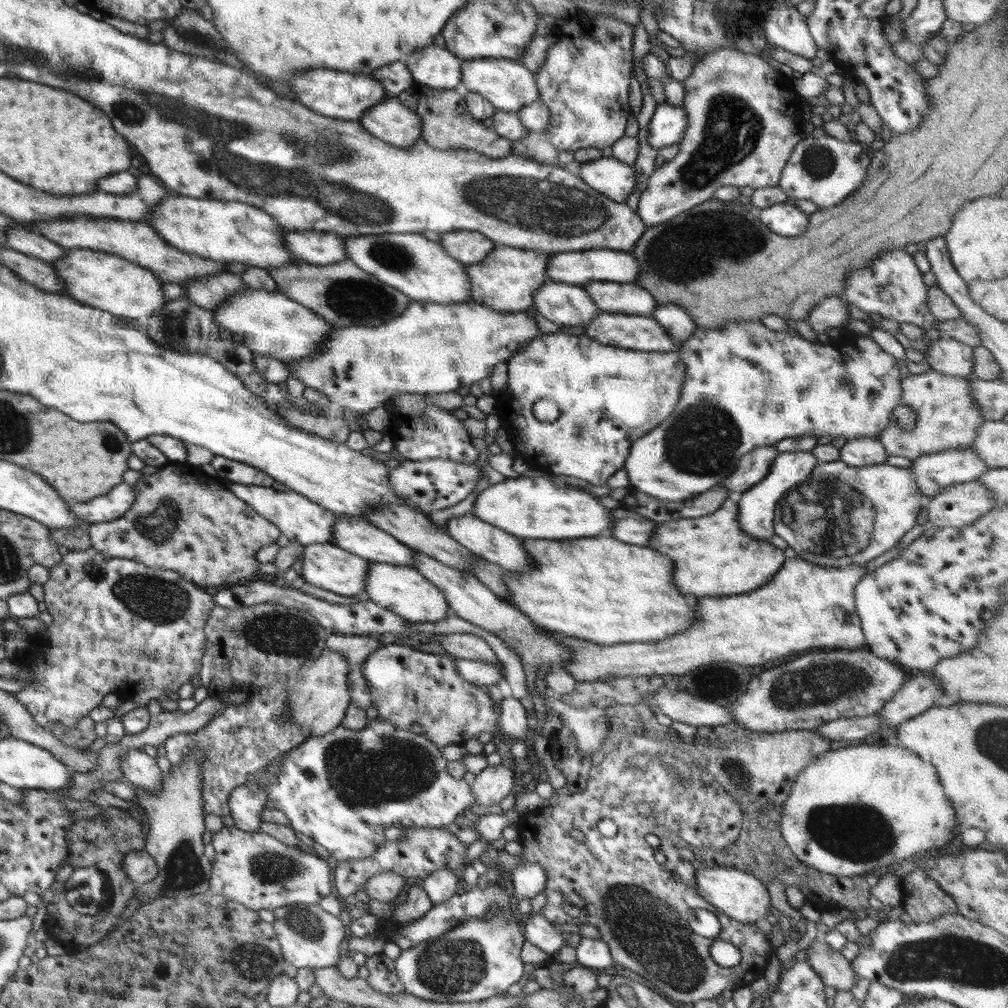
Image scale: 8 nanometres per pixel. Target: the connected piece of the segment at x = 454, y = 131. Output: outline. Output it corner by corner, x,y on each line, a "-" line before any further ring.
414,82
396,97
421,118
422,139
428,146
440,150
474,150
488,158
504,158
508,154
516,154
516,143
500,137
492,127
486,127
475,119
469,113
465,98
456,89
437,89

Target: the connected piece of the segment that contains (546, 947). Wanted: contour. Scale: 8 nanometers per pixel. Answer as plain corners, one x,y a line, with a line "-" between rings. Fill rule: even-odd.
539,912
531,913
524,924
526,942
534,944
548,954
558,952
565,946
565,934
560,932
553,923
546,920

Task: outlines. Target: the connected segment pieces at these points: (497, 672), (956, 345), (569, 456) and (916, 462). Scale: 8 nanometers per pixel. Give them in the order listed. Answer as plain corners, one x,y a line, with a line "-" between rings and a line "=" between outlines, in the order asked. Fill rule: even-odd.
456,659
455,664
462,679
480,687
496,685
506,676
502,663
492,665
474,660
=
946,337
927,341
926,344
927,347
922,347
924,362
928,362
931,368
950,376
972,376
972,346
=
560,330
557,333
542,334
539,337
528,341
525,344
525,347
521,348
518,352
515,352
515,355
512,355
511,359
507,362
507,374
508,390
506,390
506,398
508,398
508,402
506,402
506,404
510,404
510,410
512,410
512,412
510,412
512,416
508,416
508,424
514,426
514,428
518,430
518,432
510,433
514,434
514,450
516,451
517,456
524,460
532,470
546,470
548,474
552,472
552,474
558,474
558,476
560,476
560,474
564,474
564,476
575,476
576,478
586,480
586,482
589,482
592,485
602,486
607,484
607,480
610,476
625,465
625,460
629,455
632,443
641,436
644,436
649,430
656,428
656,425
660,424
660,421
664,421
668,416
672,415
674,407
681,395
681,388
685,379
685,364
682,362
680,355
676,351
635,351
630,348
625,349
616,347
614,344
600,344
595,340
587,339
585,335
569,336
568,334
562,334
562,331
-
616,378
622,380
622,382
624,382
624,380
630,380
632,384
640,384
640,386
644,386
644,382
654,384
654,392
650,390
650,394
656,394
654,400
650,400
650,398
652,398
650,394
648,394
648,396
622,396
622,386
618,386
618,384
614,382
-
541,398
552,399
558,404
559,416
554,422
540,422
540,420
536,420
536,418
532,416
532,406
534,406
534,402
=
971,448
920,455
911,461
909,471
924,497
936,496
951,484
977,479
989,468

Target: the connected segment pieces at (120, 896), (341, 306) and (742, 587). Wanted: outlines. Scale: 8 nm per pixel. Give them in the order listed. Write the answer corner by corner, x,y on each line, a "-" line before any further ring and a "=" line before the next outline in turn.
110,805
100,806
88,819
80,819
71,826
67,834
70,852
59,864
55,882
41,894
48,914
48,920
44,920
42,928
54,938
53,941
56,940
71,952
78,951
96,944
121,922
130,911
130,900
137,888
124,872
123,856
130,851
142,851
146,835
145,821
138,821
127,810
=
347,258
320,266
301,262
284,268
270,268
267,272
276,282
280,293
313,310
336,328
354,325
375,327
396,318
411,303
409,296
368,275
=
728,498
712,514
657,523
647,547
668,556
675,566
673,584
693,598
739,595
765,585
782,568
784,550
752,538
737,523
737,499

